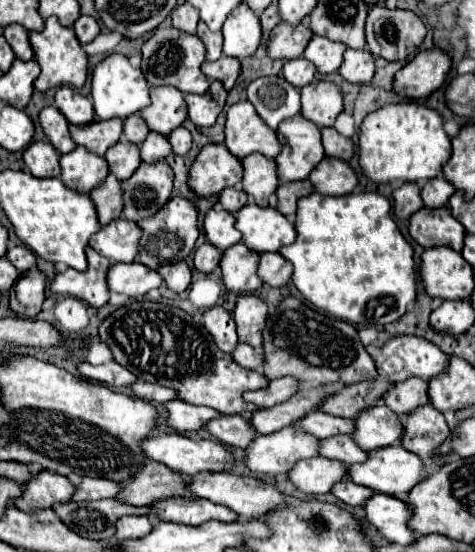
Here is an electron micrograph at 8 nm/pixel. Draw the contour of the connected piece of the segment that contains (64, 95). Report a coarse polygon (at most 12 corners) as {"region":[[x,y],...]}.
{"region":[[58,87],[56,107],[72,125],[94,121],[92,101]]}

